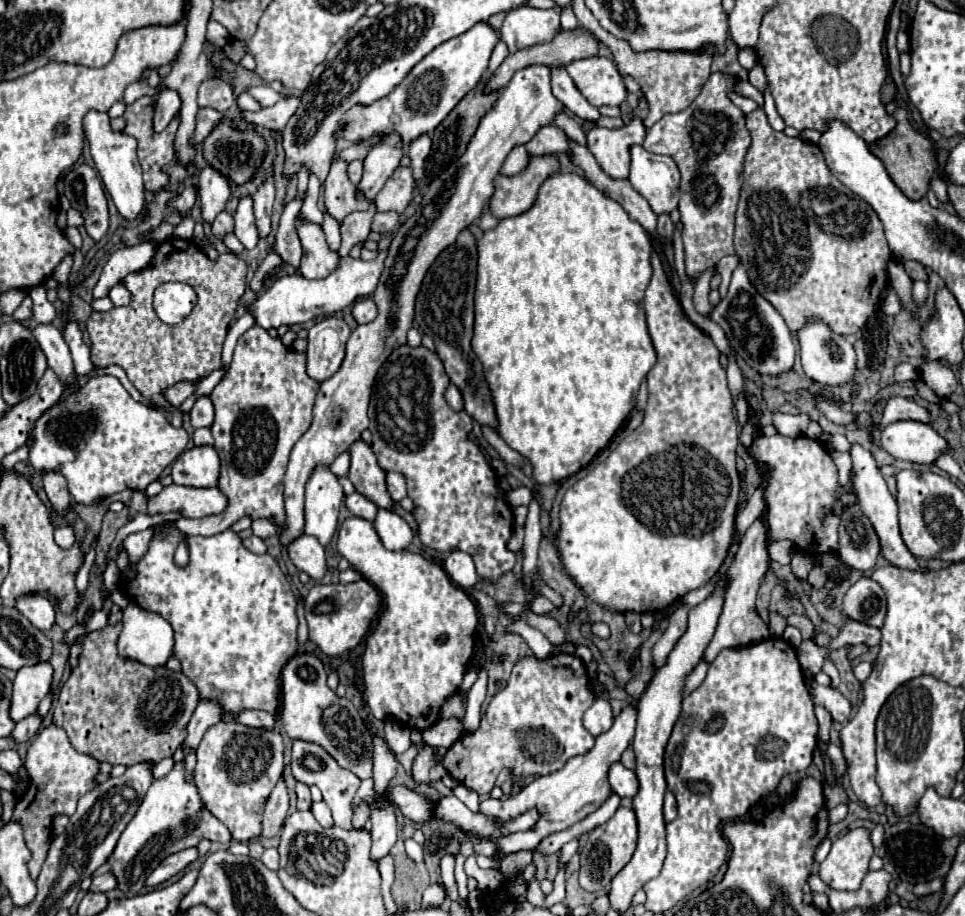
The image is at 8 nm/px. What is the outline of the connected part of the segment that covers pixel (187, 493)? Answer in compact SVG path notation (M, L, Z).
M165 486L161 494L149 498L149 514L165 514L177 510L185 518L203 518L219 514L227 508L227 498L219 488L191 488L191 486Z

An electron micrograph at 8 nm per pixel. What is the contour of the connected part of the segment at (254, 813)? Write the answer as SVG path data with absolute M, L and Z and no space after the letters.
M219 720L211 726L199 748L195 780L203 806L219 818L237 842L261 834L261 816L267 796L283 774L283 740L275 730L257 730L235 720Z

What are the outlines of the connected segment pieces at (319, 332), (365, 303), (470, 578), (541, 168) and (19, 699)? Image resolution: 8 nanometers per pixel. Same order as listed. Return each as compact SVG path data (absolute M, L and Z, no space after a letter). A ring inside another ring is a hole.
M327 316L309 330L307 346L307 374L323 382L339 370L345 358L345 344L349 340L349 326L345 320Z
M361 298L355 302L353 306L353 318L357 320L357 324L369 324L377 318L377 308L373 298Z
M461 550L451 552L451 554L445 558L443 568L447 570L449 578L451 578L457 586L461 586L461 588L465 588L465 590L473 588L473 586L479 582L479 576L477 576L477 572L475 572L475 564L473 564L473 560L471 560L471 556L469 556L467 552L461 552Z
M531 156L529 166L517 176L497 176L495 192L489 200L489 212L495 218L511 218L527 212L539 192L539 186L559 170L559 160L553 156Z
M39 662L35 666L23 666L13 680L13 704L11 718L23 720L37 712L39 702L47 696L53 682L51 662Z

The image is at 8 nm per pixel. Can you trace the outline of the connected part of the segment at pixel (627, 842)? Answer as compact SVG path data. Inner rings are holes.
M619 808L615 816L605 822L603 826L597 826L591 834L587 844L581 852L581 870L579 870L579 884L587 892L601 892L609 886L613 876L631 860L637 844L637 818L631 808Z

